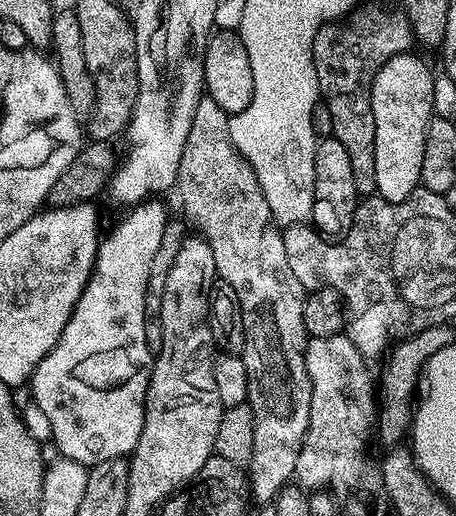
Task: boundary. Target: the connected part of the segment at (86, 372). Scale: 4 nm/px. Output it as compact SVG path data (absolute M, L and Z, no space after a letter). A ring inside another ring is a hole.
M152 198L145 199L141 203L136 203L129 211L131 211L109 235L102 237L97 243L97 255L93 260L93 274L89 278L89 283L83 288L83 292L79 296L79 304L75 308L75 312L71 316L71 320L67 320L67 328L63 328L63 336L59 336L59 340L55 344L55 348L51 348L51 352L47 352L47 356L43 356L43 360L35 368L31 379L31 387L33 386L33 398L37 401L37 406L41 409L43 417L49 421L49 430L51 441L57 446L60 457L70 458L78 462L79 465L86 468L98 466L103 460L115 460L116 458L125 458L132 454L135 444L139 440L139 432L143 432L143 416L145 415L145 393L149 387L149 377L153 371L154 355L147 348L147 332L145 331L145 297L147 296L147 288L149 287L149 277L151 277L151 263L155 260L155 252L159 252L159 244L163 244L163 232L166 231L166 224L171 220L170 214L162 199Z

